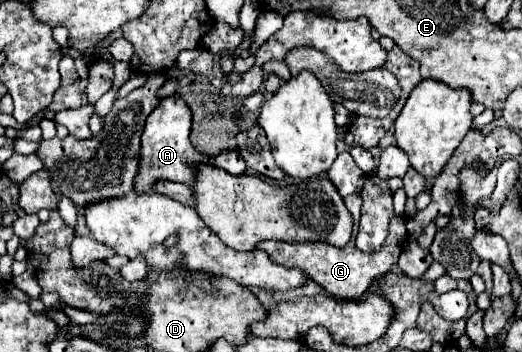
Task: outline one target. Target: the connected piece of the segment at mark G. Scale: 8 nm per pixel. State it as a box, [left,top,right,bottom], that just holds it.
[256,214,408,300]

